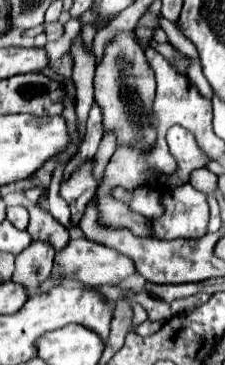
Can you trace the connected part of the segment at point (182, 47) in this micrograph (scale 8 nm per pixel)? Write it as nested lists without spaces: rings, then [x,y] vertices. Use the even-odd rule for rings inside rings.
[[[161,19],[161,27],[163,27],[163,31],[167,33],[167,37],[169,37],[169,43],[179,51],[179,53],[183,53],[183,55],[187,55],[189,59],[199,59],[199,53],[197,53],[197,47],[175,27],[175,25],[171,25],[169,21],[165,21],[165,19]]]

